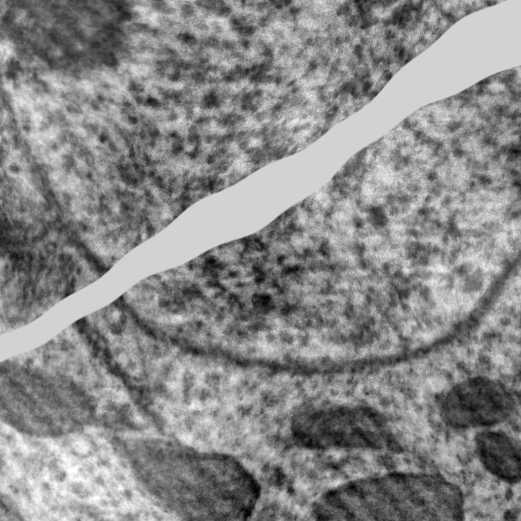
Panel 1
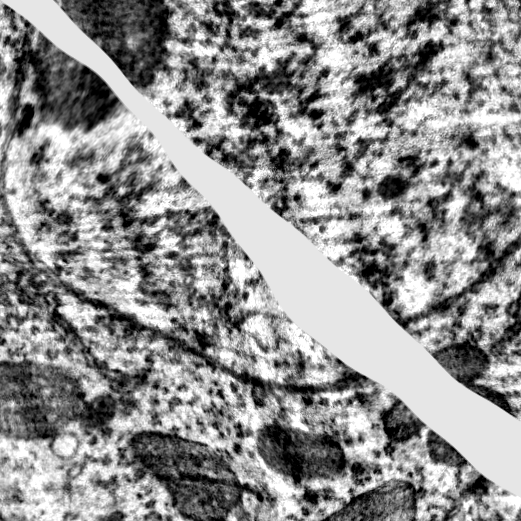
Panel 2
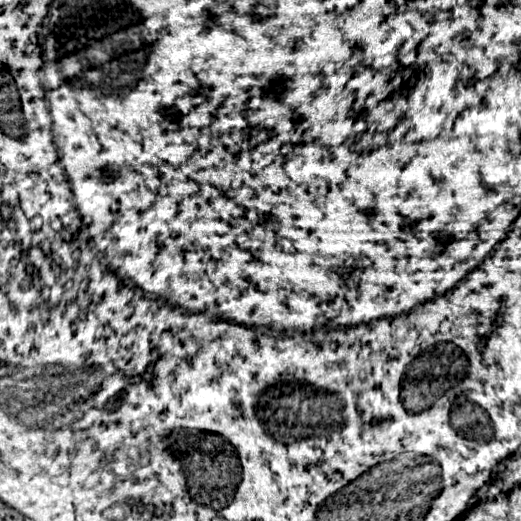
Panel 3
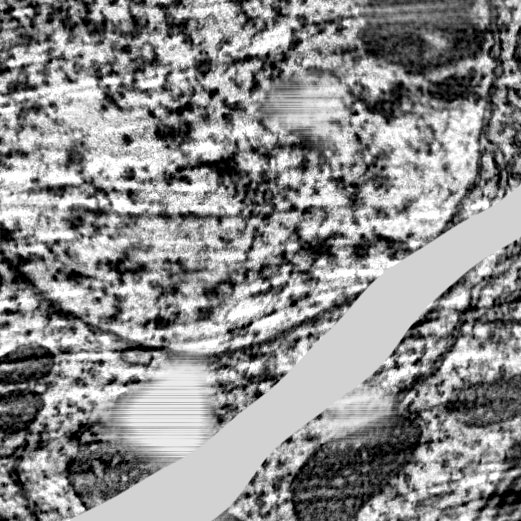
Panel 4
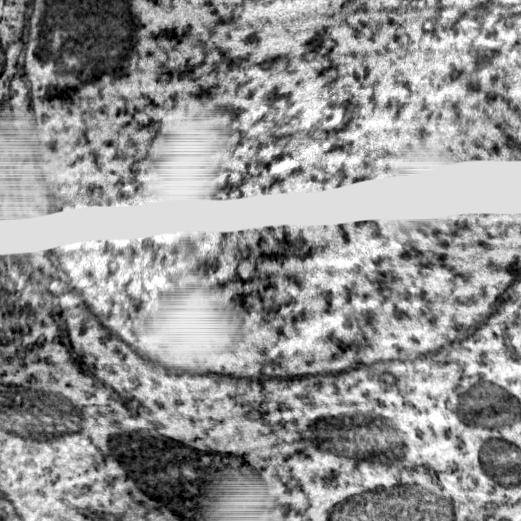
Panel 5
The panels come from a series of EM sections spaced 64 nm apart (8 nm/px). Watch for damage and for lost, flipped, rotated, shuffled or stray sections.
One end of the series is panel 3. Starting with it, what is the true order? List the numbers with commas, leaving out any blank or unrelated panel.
3, 2, 1, 5, 4

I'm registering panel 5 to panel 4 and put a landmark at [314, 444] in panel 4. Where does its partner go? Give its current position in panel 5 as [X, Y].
[237, 451]

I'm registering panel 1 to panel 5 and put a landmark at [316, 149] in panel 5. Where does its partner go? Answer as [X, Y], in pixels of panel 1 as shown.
[326, 197]

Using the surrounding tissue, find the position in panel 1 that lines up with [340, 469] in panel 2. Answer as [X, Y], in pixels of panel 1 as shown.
[374, 440]

